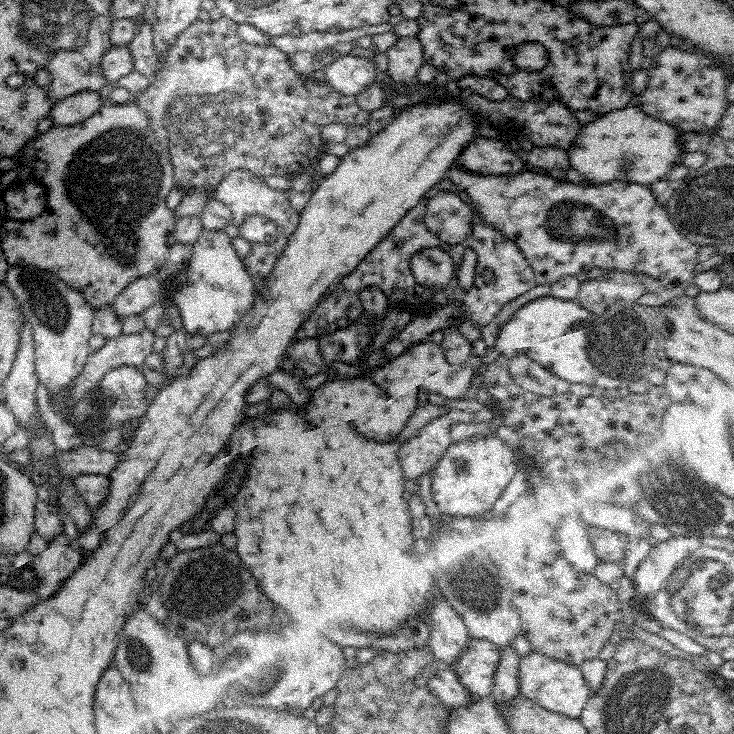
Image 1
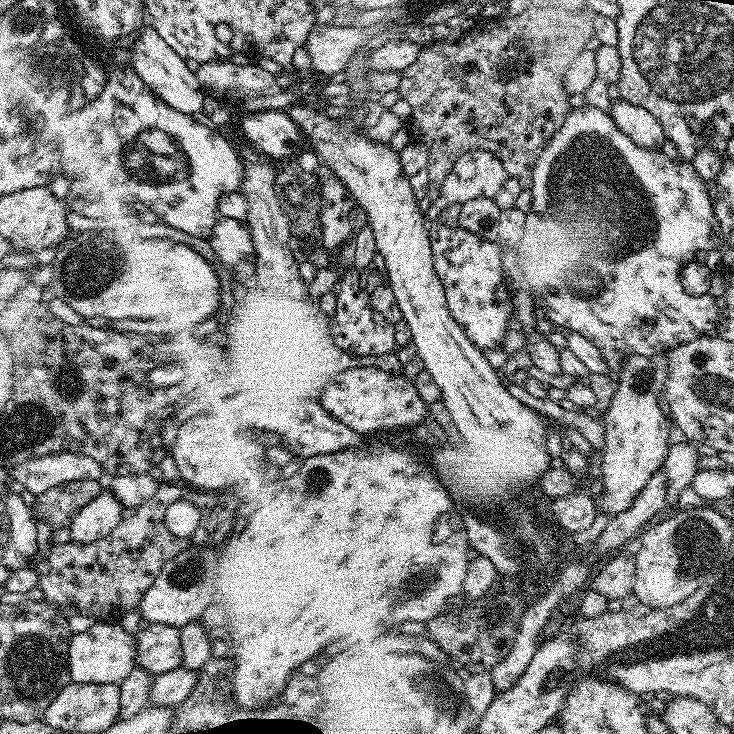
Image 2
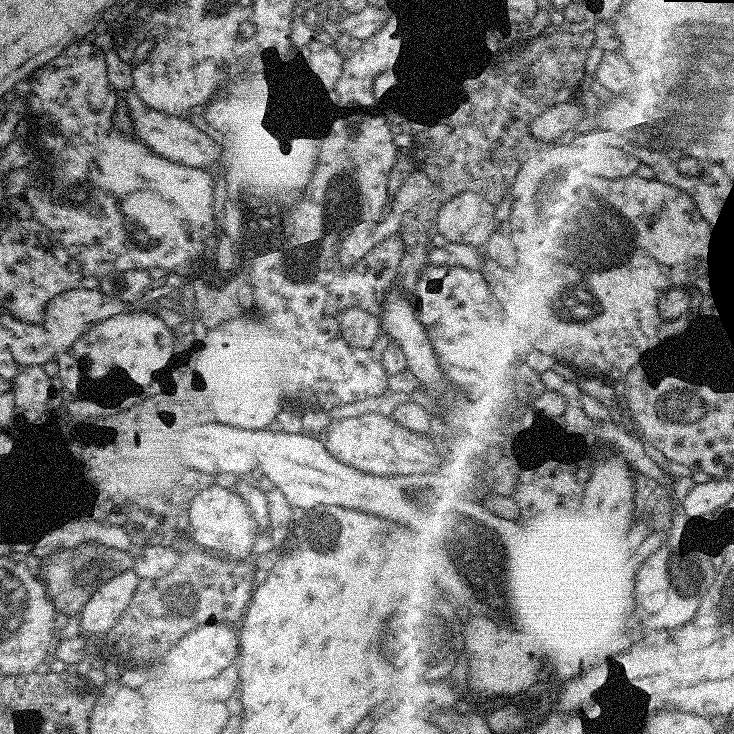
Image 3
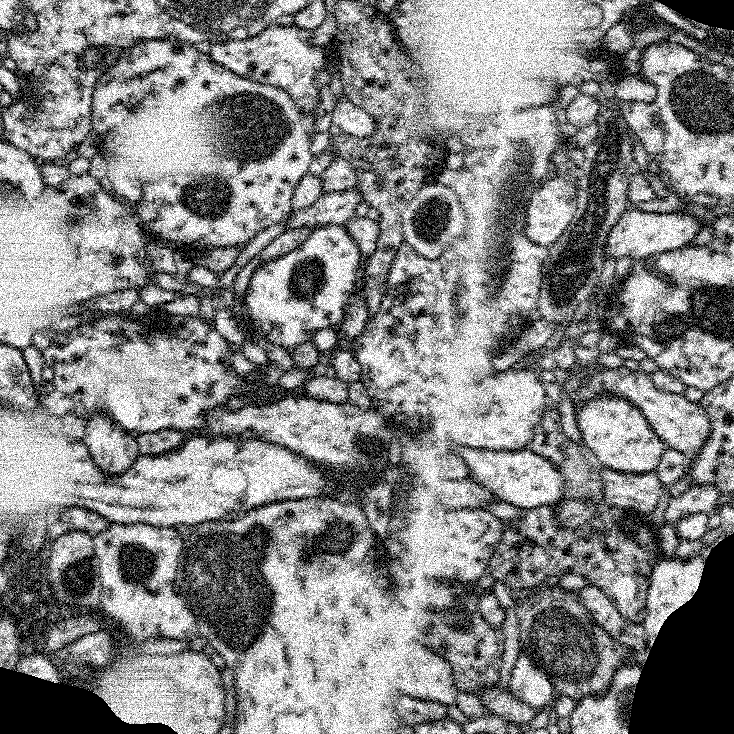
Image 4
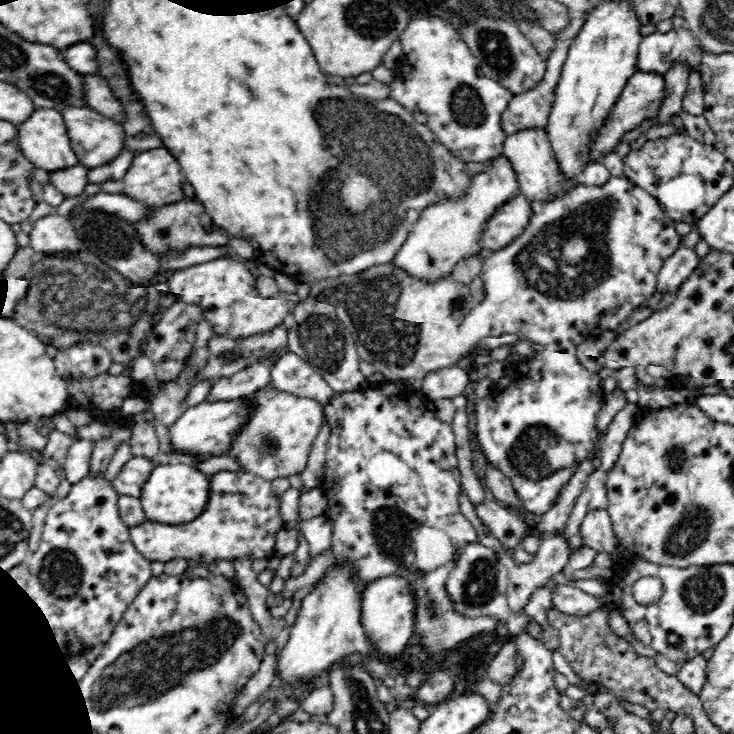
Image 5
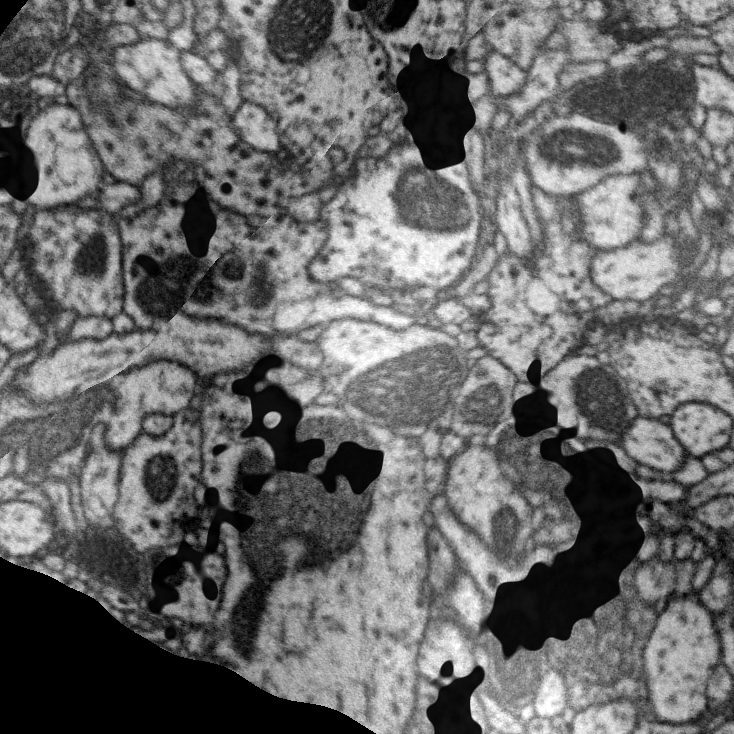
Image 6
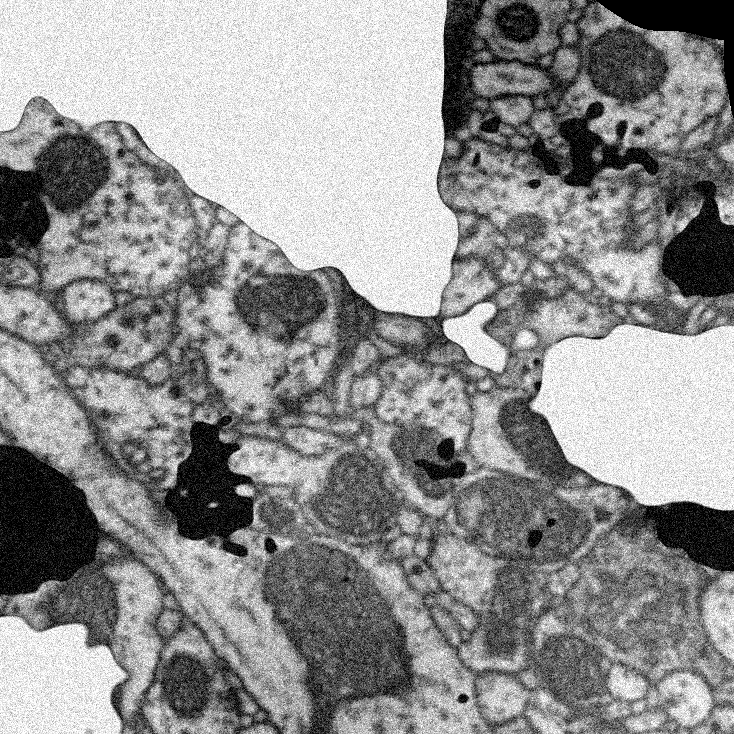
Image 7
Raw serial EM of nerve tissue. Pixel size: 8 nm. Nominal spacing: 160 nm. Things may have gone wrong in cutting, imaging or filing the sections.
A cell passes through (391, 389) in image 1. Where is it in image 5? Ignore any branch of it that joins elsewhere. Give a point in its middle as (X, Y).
(274, 443)

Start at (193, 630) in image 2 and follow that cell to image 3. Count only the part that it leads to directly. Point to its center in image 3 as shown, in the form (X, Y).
(211, 718)

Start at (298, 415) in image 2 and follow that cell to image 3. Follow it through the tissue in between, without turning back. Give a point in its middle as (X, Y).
(482, 560)

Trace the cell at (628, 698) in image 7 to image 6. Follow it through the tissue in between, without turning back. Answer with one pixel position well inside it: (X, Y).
(550, 699)

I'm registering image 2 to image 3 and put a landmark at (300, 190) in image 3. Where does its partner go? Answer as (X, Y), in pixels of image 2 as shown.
(296, 167)

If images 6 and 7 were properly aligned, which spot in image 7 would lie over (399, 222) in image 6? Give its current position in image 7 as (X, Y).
(248, 337)

